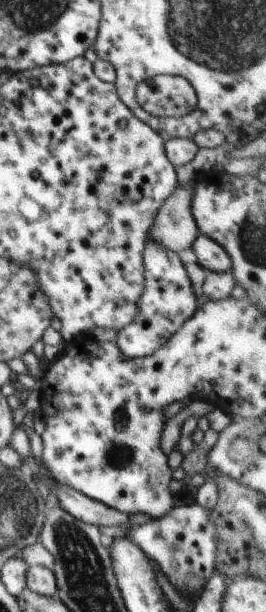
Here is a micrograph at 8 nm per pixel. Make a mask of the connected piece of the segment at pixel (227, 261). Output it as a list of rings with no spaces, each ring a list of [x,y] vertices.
[[[199,234],[191,246],[197,256],[197,263],[206,272],[229,272],[232,269],[232,261],[229,254],[206,235]]]

